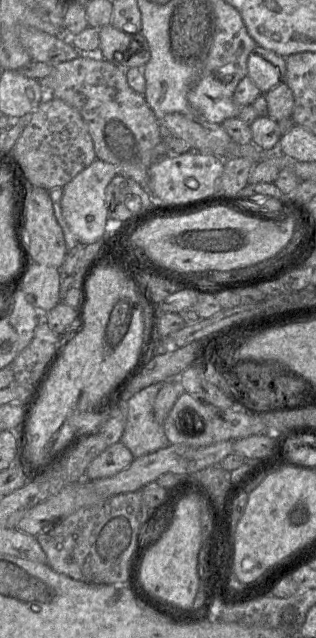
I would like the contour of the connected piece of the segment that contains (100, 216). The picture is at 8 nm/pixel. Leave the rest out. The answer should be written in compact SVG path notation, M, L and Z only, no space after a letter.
M95 159L63 186L61 209L65 221L78 241L87 245L103 238L108 209L106 206L106 187L117 175L117 168L108 162Z

